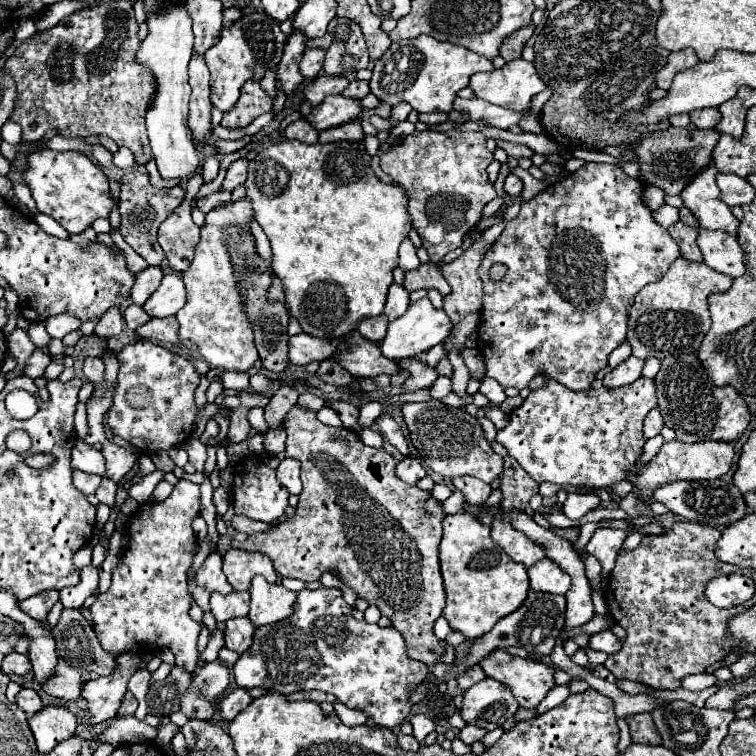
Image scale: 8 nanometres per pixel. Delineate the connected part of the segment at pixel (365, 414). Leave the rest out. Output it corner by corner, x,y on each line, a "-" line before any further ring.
369,402
369,404
361,406
361,410
359,410
359,428
355,428
355,432
371,428
373,420
379,418
381,412
383,412
383,406
379,402

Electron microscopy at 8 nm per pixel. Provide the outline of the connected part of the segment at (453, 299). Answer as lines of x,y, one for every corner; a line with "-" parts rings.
477,238
477,242
469,250
465,250
457,260
441,266
445,280
453,288
451,294
445,296
443,306
453,324
459,322
467,312
481,310
483,284
477,276
477,268
483,260
483,250
489,250
489,246
483,242
483,238

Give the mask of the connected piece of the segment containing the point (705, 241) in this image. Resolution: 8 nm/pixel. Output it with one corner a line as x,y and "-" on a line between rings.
699,230
697,244
703,254
703,262
715,272
739,278
745,274
745,256
735,236
719,230

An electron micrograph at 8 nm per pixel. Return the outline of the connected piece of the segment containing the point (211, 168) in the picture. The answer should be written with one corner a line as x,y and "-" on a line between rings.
212,155
208,157
203,164
202,175
205,183
209,183
213,181
217,175
220,168
220,163
215,157

